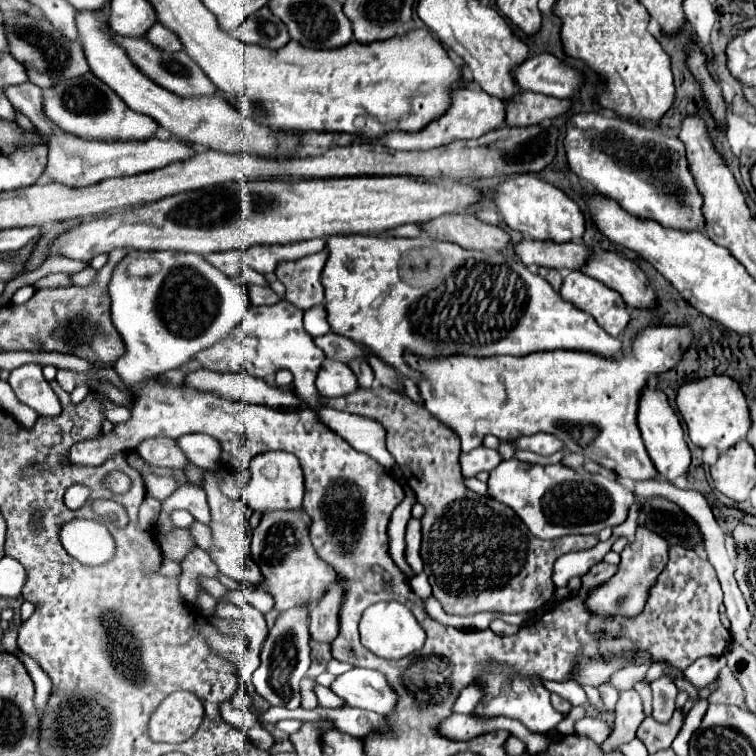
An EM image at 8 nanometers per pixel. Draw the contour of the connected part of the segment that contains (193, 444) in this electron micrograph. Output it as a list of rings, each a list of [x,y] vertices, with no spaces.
[[[207,434],[181,436],[181,438],[177,438],[177,446],[189,458],[189,462],[199,468],[211,470],[211,468],[219,466],[221,446],[217,446],[215,438],[209,438]]]

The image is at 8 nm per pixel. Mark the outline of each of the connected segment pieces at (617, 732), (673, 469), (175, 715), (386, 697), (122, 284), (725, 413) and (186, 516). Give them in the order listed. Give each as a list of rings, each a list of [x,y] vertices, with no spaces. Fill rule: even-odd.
[[[633,688],[619,692],[619,700],[615,706],[615,728],[609,740],[601,746],[601,750],[611,752],[615,746],[621,746],[633,740],[637,726],[643,720],[645,720],[645,714],[643,714],[643,704],[641,704],[639,694]]]
[[[645,388],[641,402],[639,402],[639,414],[637,414],[637,422],[639,422],[639,430],[645,442],[645,448],[649,452],[649,458],[653,460],[655,468],[659,473],[659,477],[667,482],[673,482],[677,476],[683,476],[689,472],[689,464],[691,464],[691,452],[685,444],[685,436],[683,436],[683,428],[679,424],[679,418],[675,414],[675,410],[669,406],[667,396],[659,390],[651,390]]]
[[[173,692],[151,714],[149,736],[153,742],[185,742],[201,724],[201,702],[191,692]]]
[[[353,668],[335,678],[331,690],[345,702],[345,706],[371,710],[377,714],[389,714],[397,704],[397,694],[389,690],[383,674],[375,670]]]
[[[131,250],[117,264],[113,278],[109,282],[109,294],[111,294],[113,324],[117,326],[127,346],[125,356],[119,358],[113,366],[125,388],[133,388],[137,382],[139,384],[147,382],[157,374],[187,364],[199,350],[205,350],[213,342],[225,338],[225,334],[229,334],[229,330],[233,330],[233,326],[241,322],[241,318],[247,314],[251,306],[245,282],[231,280],[199,254],[173,252],[173,250],[161,250],[161,252]]]
[[[705,376],[693,382],[687,382],[677,392],[677,410],[687,426],[687,434],[691,442],[699,448],[715,446],[719,452],[729,450],[735,442],[743,440],[747,436],[747,430],[751,426],[749,418],[749,404],[745,400],[745,394],[741,392],[739,384],[731,380],[729,376]]]
[[[176,510],[172,512],[171,519],[178,528],[189,528],[195,521],[194,517],[186,510]]]

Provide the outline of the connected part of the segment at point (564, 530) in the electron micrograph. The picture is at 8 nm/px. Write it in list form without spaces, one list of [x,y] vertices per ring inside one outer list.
[[[517,458],[501,462],[487,480],[487,496],[509,506],[533,536],[553,540],[565,534],[597,534],[607,526],[625,522],[635,494],[619,480],[601,474],[575,472],[563,464],[529,464]]]

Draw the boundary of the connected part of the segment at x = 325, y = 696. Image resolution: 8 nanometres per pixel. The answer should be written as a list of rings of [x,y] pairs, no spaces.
[[[315,684],[315,690],[313,692],[317,696],[319,706],[325,706],[325,708],[341,708],[341,700],[337,700],[337,696],[329,688],[325,688],[321,684]]]

